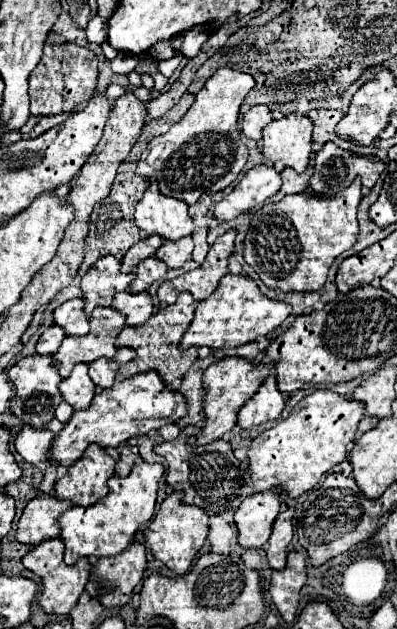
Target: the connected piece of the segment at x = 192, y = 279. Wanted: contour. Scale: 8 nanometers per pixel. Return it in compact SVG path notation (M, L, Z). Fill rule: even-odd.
M234 229L226 231L222 237L214 241L206 255L206 261L198 269L188 271L172 281L164 281L158 289L158 299L170 305L182 291L190 291L196 301L202 301L208 295L212 295L220 279L228 273L228 257L234 251L234 237L236 237Z

